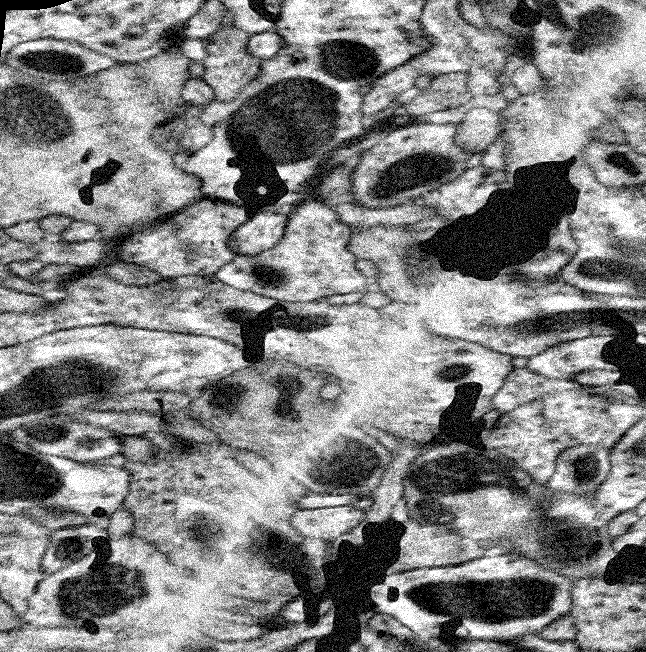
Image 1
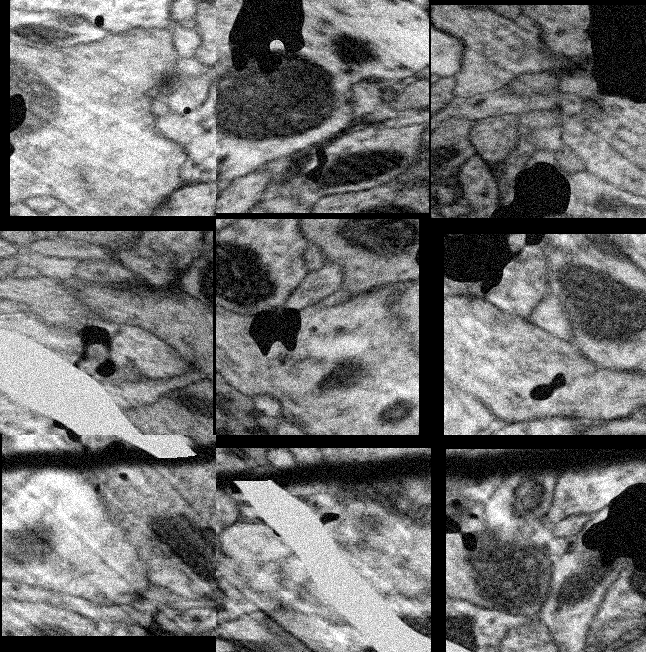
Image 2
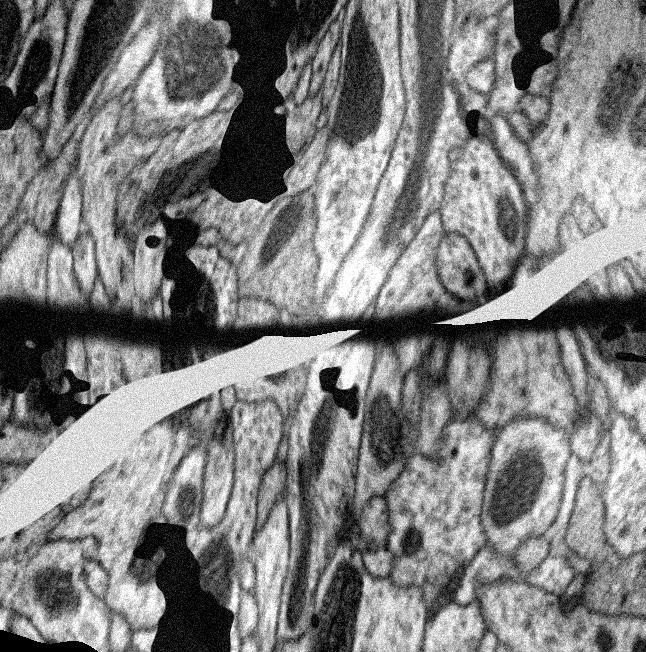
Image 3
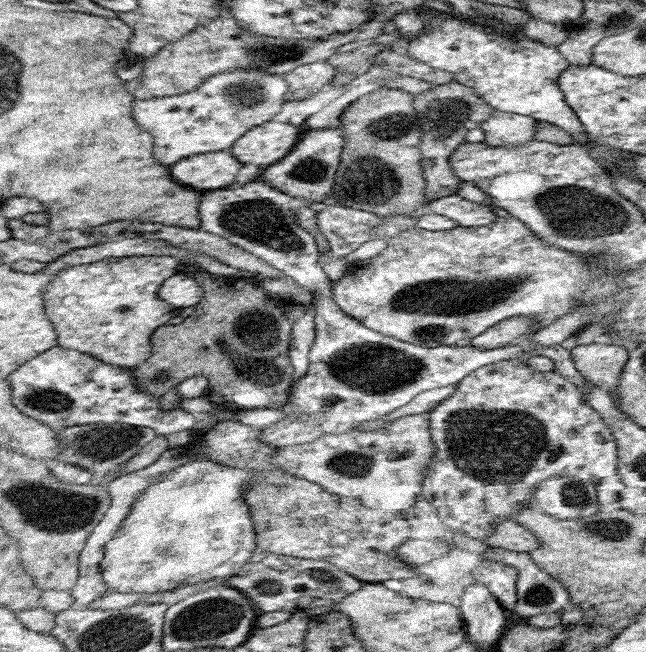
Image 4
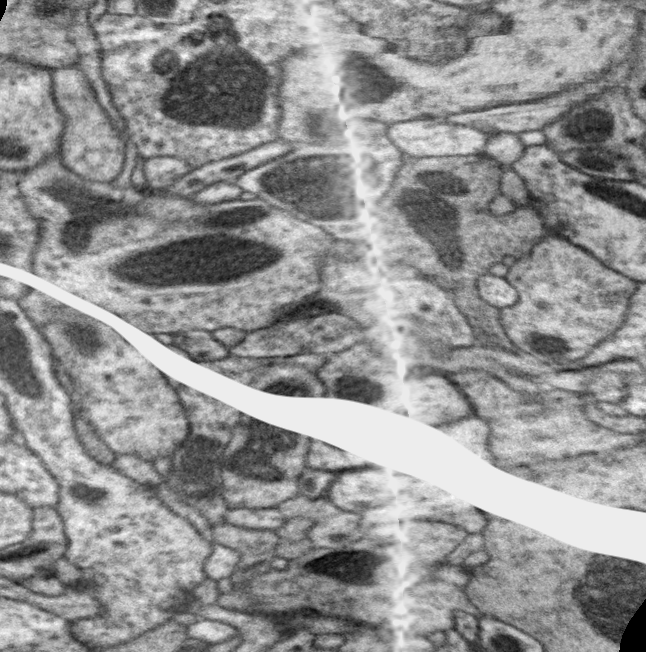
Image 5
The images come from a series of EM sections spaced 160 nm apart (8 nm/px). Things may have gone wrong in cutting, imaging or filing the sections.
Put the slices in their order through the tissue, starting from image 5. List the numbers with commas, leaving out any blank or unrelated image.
5, 4, 2, 1, 3

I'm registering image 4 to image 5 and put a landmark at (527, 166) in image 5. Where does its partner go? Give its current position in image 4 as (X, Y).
(183, 411)

